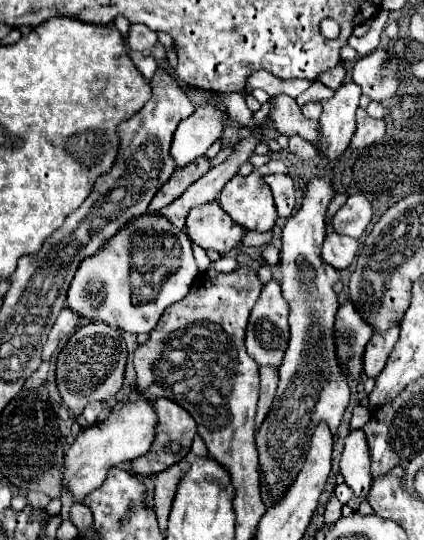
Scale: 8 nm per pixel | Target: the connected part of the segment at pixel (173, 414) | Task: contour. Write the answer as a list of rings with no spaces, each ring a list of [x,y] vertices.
[[[156,399],[154,401],[154,411],[158,415],[158,423],[156,423],[156,429],[154,429],[154,443],[150,445],[150,451],[146,455],[132,461],[130,471],[134,475],[144,475],[144,477],[146,475],[156,475],[156,473],[168,469],[170,465],[182,461],[188,455],[188,451],[192,447],[192,439],[196,435],[196,421],[178,403],[174,403],[170,399]]]

